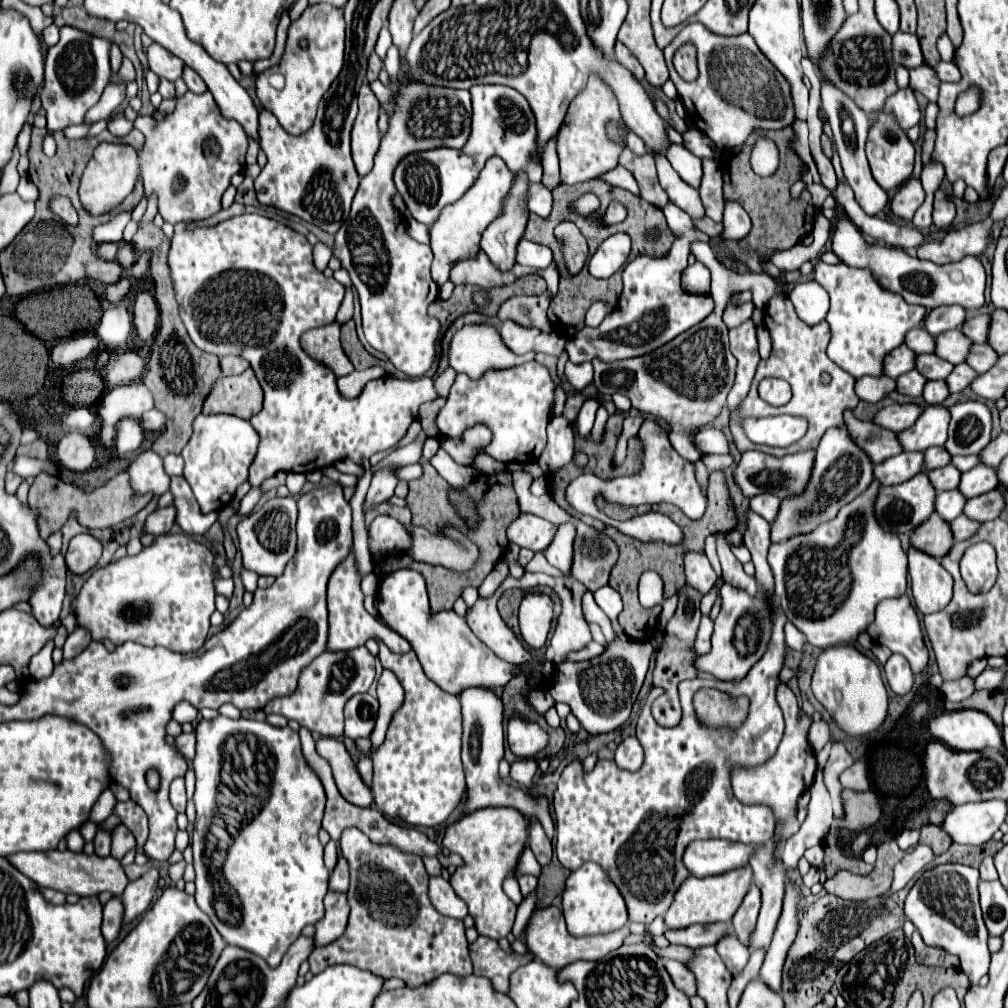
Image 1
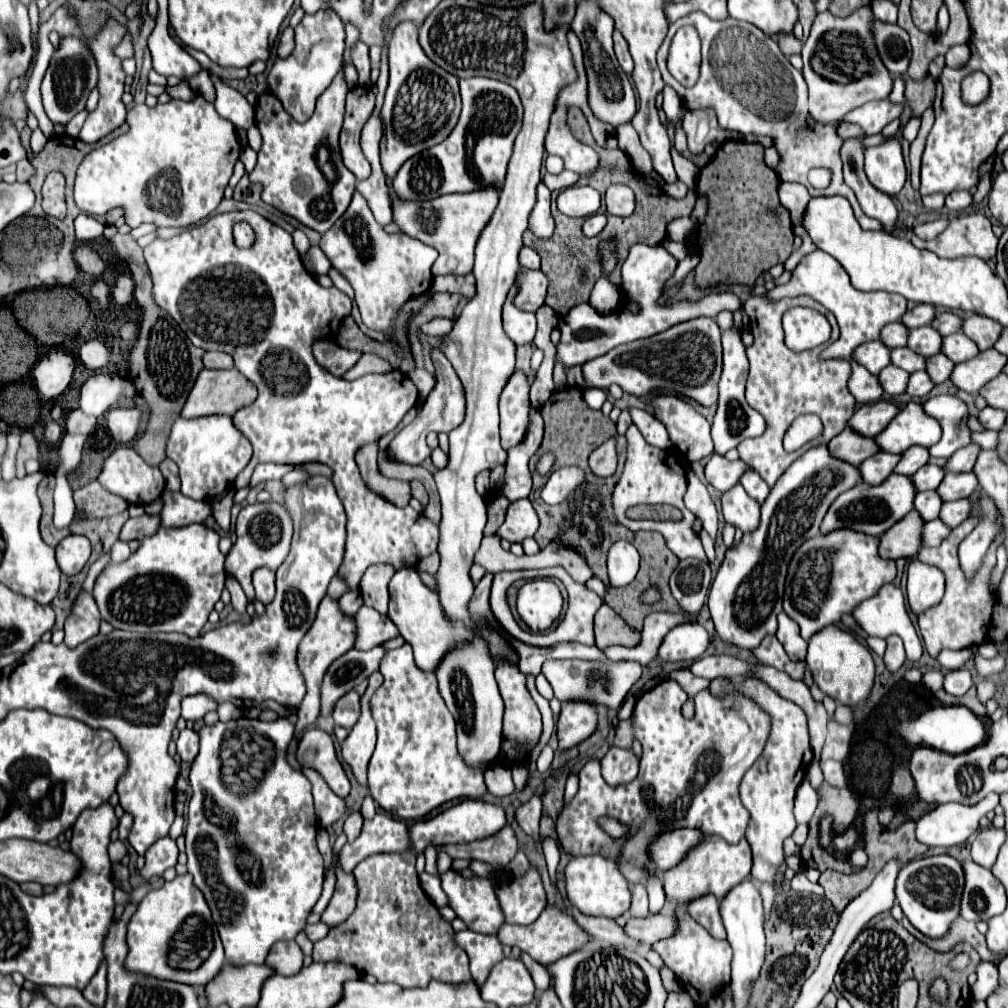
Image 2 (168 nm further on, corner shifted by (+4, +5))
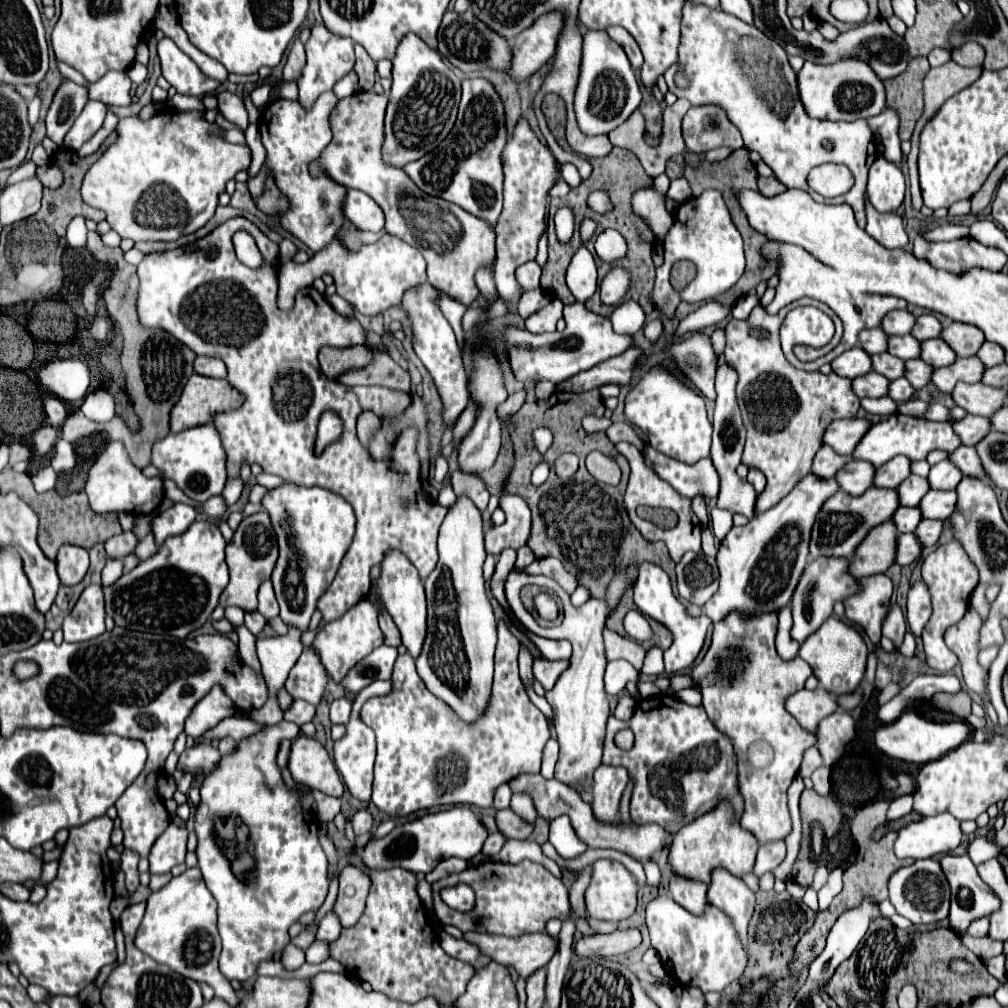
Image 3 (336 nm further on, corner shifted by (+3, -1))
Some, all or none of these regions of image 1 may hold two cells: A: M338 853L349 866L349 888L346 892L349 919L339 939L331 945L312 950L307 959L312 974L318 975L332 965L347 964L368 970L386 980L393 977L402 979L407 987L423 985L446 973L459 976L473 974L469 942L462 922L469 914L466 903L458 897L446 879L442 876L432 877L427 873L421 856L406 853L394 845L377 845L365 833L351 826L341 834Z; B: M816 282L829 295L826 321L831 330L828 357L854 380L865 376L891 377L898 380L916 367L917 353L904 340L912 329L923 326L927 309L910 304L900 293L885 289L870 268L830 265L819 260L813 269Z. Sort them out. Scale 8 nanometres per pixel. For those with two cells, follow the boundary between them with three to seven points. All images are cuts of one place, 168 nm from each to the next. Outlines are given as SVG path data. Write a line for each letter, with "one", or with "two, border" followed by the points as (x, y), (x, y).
A: two, border (431, 876), (428, 879), (427, 891), (431, 904), (440, 913), (461, 920)
B: two, border (903, 344), (886, 356), (883, 361), (884, 375)

